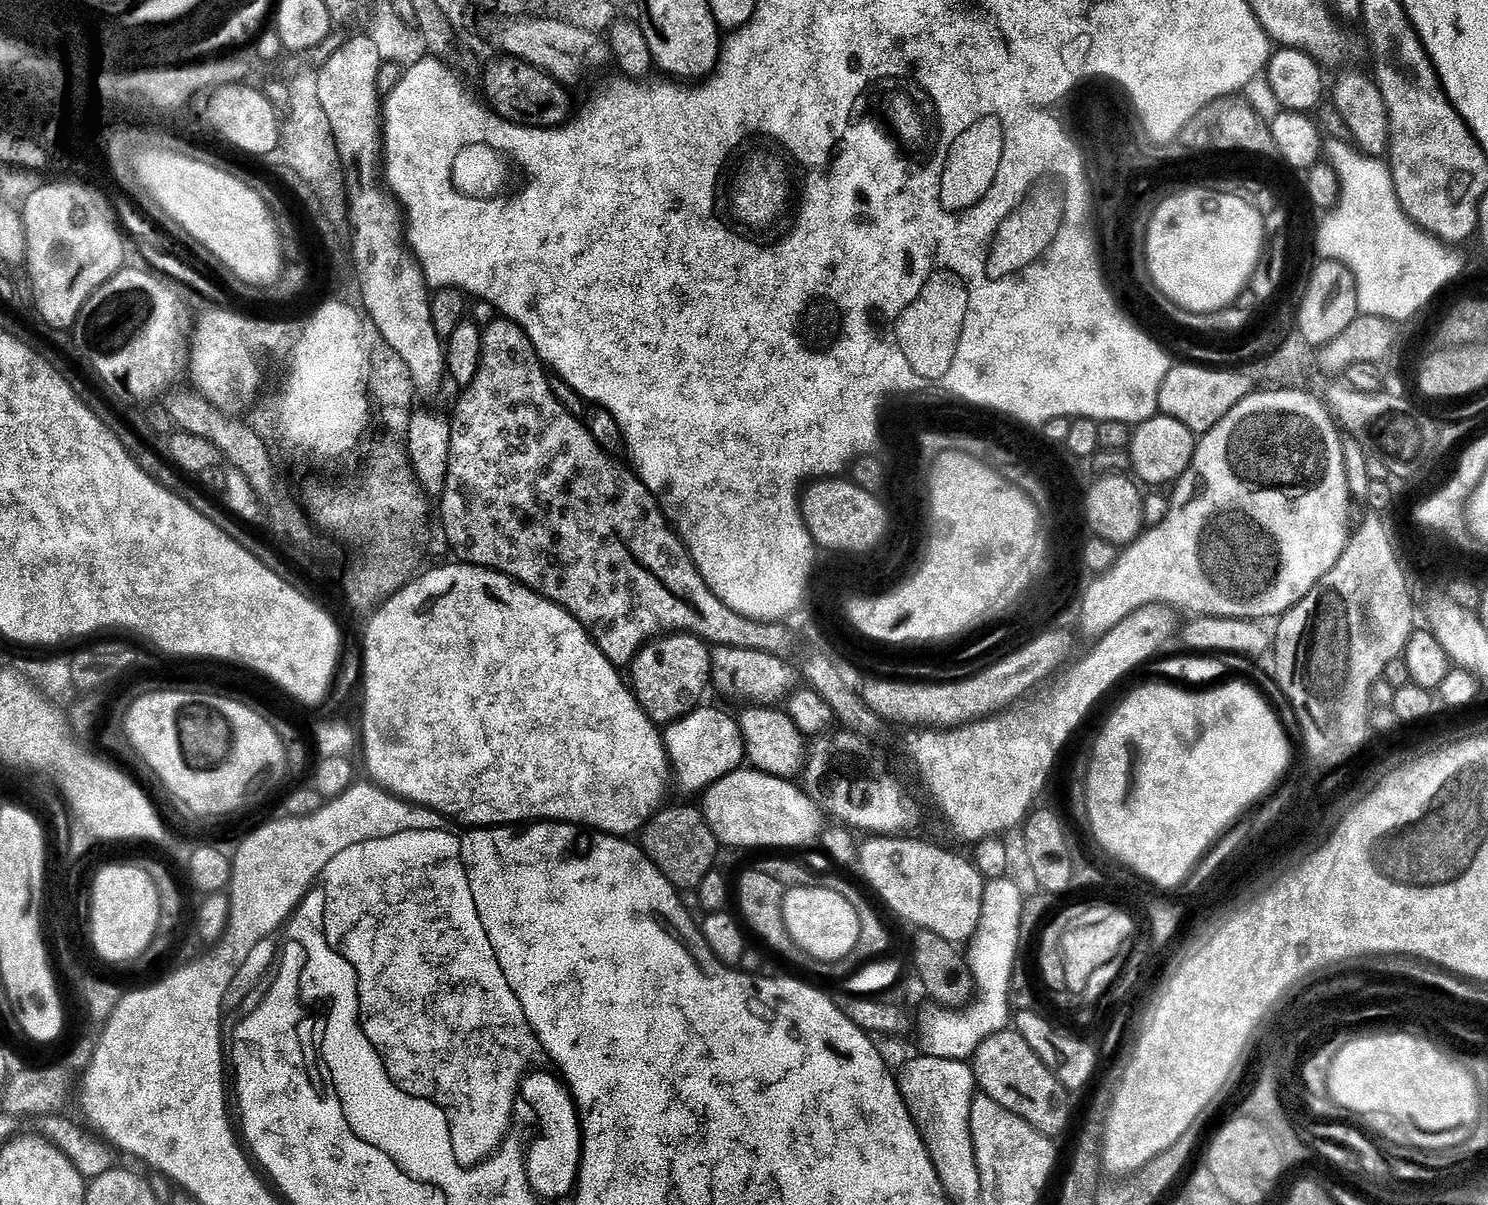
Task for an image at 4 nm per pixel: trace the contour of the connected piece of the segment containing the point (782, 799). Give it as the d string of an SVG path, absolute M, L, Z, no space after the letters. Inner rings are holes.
M741 766L736 771L718 778L702 793L702 811L706 822L712 827L712 833L716 835L721 845L729 844L732 848L772 848L768 850L784 850L796 840L796 823L804 812L806 796L797 785L783 780L782 775L771 772L757 771L751 766Z

